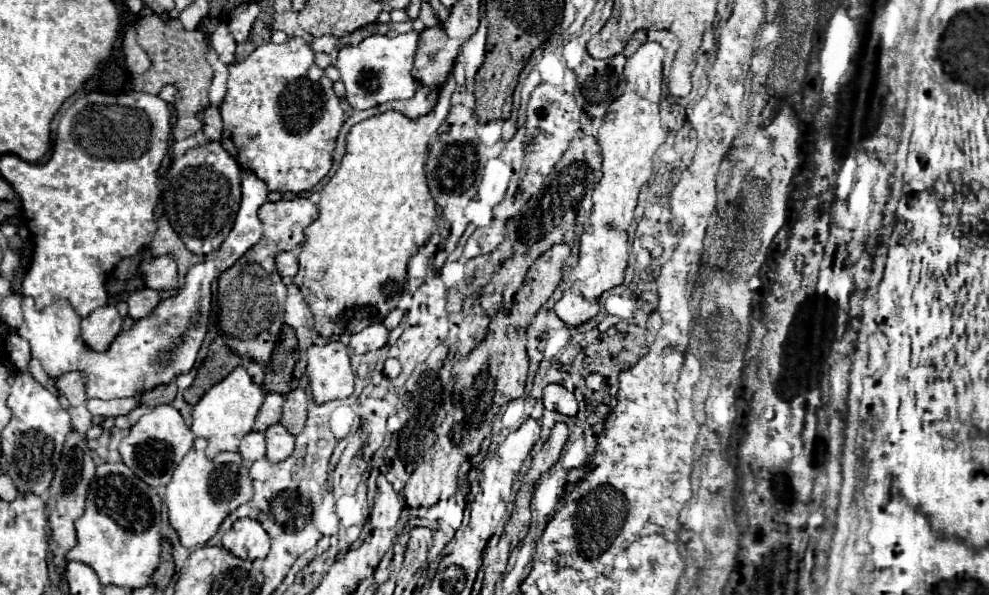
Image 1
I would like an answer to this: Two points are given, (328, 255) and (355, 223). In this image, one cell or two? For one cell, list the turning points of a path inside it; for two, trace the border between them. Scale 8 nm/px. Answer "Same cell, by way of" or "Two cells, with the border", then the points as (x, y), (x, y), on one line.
Same cell, by way of (334, 252)

